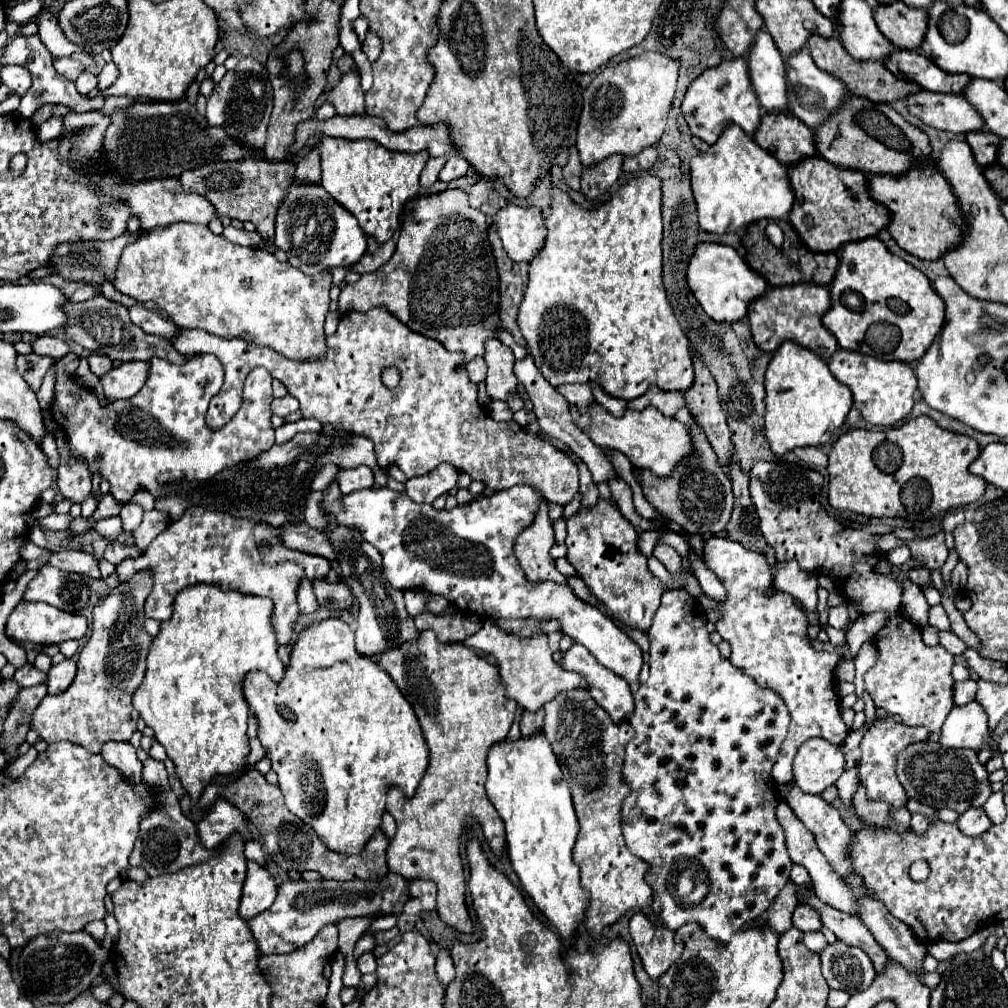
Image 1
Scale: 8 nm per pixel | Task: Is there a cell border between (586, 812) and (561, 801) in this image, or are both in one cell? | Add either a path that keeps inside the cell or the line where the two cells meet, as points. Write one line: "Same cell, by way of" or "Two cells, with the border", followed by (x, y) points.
Two cells, with the border (552, 748), (561, 766), (563, 775), (565, 775), (565, 779), (568, 781), (572, 802), (580, 825), (580, 831), (572, 852), (573, 861), (579, 866)

